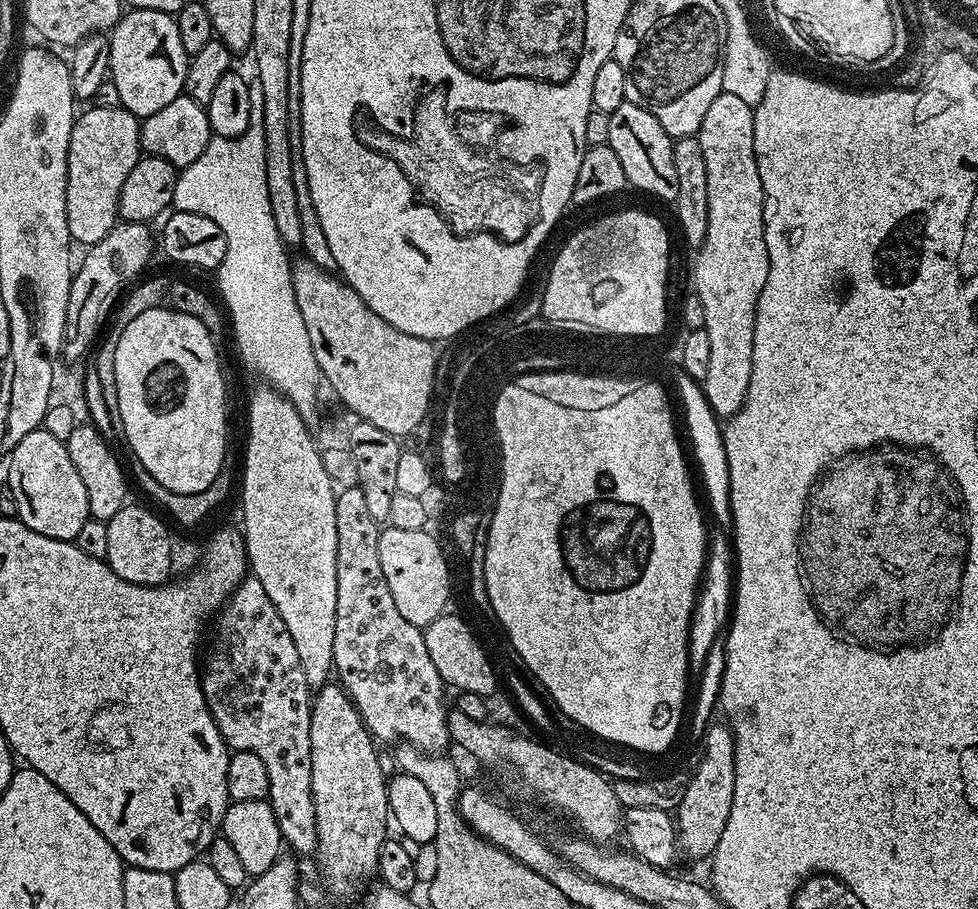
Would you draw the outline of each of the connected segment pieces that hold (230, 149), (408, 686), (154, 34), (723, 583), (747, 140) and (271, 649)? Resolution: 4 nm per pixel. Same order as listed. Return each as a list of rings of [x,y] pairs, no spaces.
[[[249,83],[250,90],[250,126],[246,134],[238,138],[213,136],[212,140],[198,154],[190,166],[179,169],[172,208],[186,214],[202,214],[210,218],[226,234],[226,258],[222,258],[220,267],[215,269],[216,284],[220,288],[284,288],[291,294],[294,290],[292,281],[293,261],[288,260],[286,245],[274,226],[274,214],[270,214],[270,194],[266,194],[266,134],[262,130],[262,94],[259,84]]]
[[[355,486],[340,488],[336,494],[334,523],[337,538],[337,617],[334,627],[332,666],[338,683],[347,692],[354,707],[360,712],[372,738],[381,745],[397,742],[415,744],[423,752],[447,753],[452,744],[448,729],[449,705],[444,705],[446,685],[426,651],[426,638],[422,629],[406,622],[390,595],[390,586],[382,575],[382,562],[378,558],[378,538],[381,525],[370,514],[362,490]]]
[[[145,8],[125,11],[110,29],[107,39],[108,71],[114,86],[118,86],[121,108],[143,118],[181,96],[190,57],[182,50],[182,38],[178,38],[178,22],[173,13]]]
[[[714,528],[709,531],[704,574],[701,577],[700,591],[696,596],[695,610],[692,612],[691,628],[688,631],[688,667],[691,677],[701,676],[714,640],[725,631],[730,618],[733,594],[734,554],[732,546],[727,533]]]
[[[720,92],[707,108],[698,135],[702,142],[702,155],[706,158],[706,198],[710,210],[706,238],[695,249],[696,261],[692,264],[692,284],[696,287],[693,288],[694,294],[702,302],[702,310],[706,314],[704,329],[706,338],[710,338],[710,367],[706,369],[702,387],[713,414],[719,418],[731,418],[743,406],[746,390],[750,386],[758,294],[762,294],[762,286],[766,286],[766,274],[770,270],[764,237],[764,191],[754,154],[753,105],[742,102],[742,98],[729,92]]]
[[[251,574],[240,581],[215,620],[216,633],[208,657],[203,657],[200,673],[206,706],[232,752],[249,752],[262,758],[270,777],[267,801],[274,810],[280,839],[297,852],[297,857],[311,857],[318,834],[311,793],[310,720],[314,692],[308,687],[297,647],[265,587]]]

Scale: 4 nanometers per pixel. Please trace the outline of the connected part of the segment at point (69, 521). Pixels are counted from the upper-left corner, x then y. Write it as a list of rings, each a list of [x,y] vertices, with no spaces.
[[[43,426],[36,428],[7,457],[8,480],[6,486],[12,491],[12,500],[16,504],[16,516],[30,530],[38,534],[46,534],[46,538],[75,541],[78,530],[88,519],[88,503],[86,502],[86,485],[83,484],[78,470],[74,470],[74,462],[70,462],[67,443],[48,433]]]

